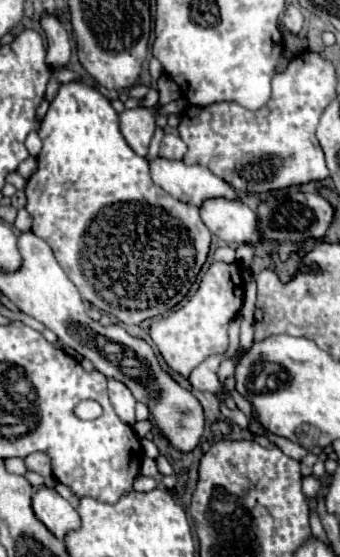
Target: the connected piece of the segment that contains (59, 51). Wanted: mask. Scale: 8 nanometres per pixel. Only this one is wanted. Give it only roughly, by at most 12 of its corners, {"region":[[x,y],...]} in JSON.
{"region":[[43,17],[47,33],[47,65],[67,67],[71,45],[65,27],[55,17]]}

